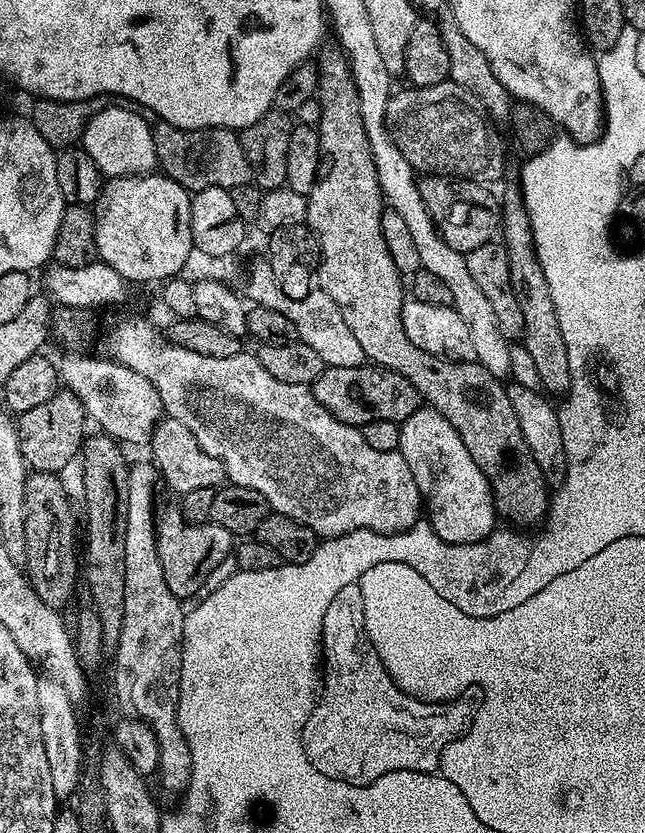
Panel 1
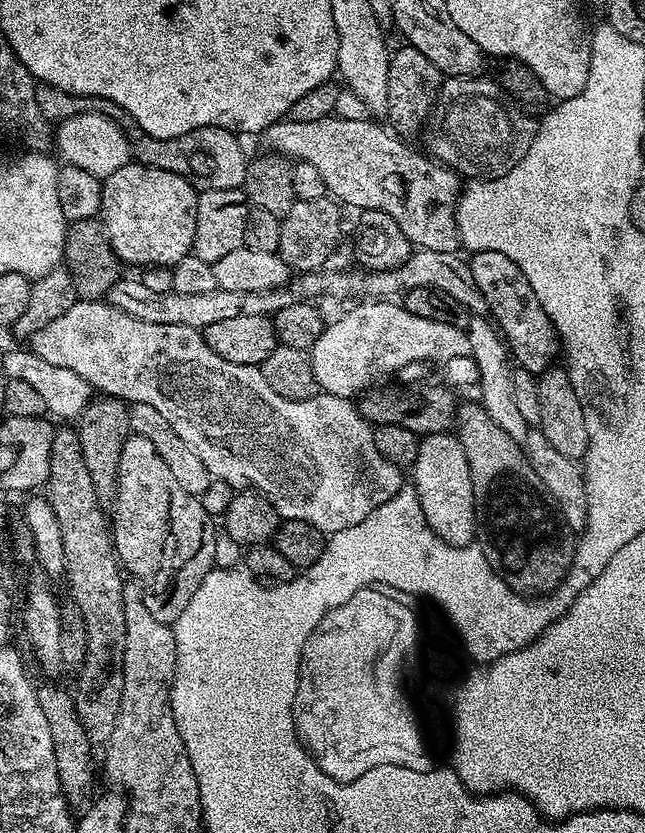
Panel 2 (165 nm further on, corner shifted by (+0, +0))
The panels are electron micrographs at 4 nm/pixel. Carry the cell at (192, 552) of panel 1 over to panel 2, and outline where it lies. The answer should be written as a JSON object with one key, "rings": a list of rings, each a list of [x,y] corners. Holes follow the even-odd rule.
{"rings":[[[128,435],[122,446],[122,458],[118,458],[116,498],[110,505],[112,546],[123,571],[139,584],[146,610],[158,622],[175,625],[182,610],[190,606],[194,590],[202,586],[202,578],[217,563],[216,532],[212,524],[213,517],[202,510],[199,498],[174,482],[174,474],[162,462],[162,454],[154,450],[154,442]]]}

